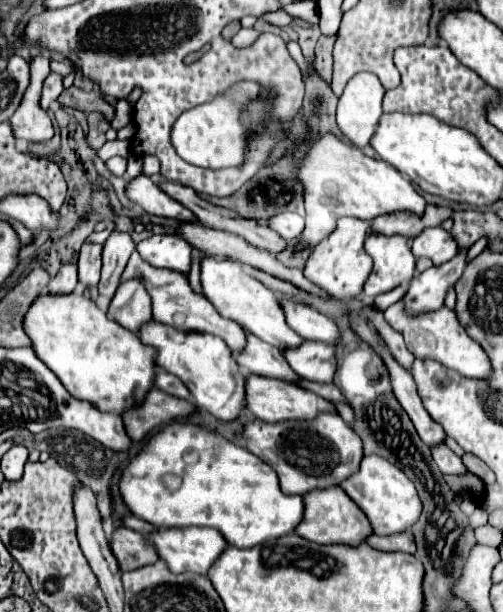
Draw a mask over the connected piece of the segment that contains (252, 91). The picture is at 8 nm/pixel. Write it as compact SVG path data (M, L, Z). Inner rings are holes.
M237 82L225 92L221 92L211 102L205 102L203 106L195 106L179 116L179 120L173 126L171 142L177 154L193 166L209 168L209 170L221 170L221 168L237 168L245 162L245 150L249 146L247 130L241 122L241 114L247 110L247 106L255 100L269 100L275 96L273 90L265 90L257 82Z

